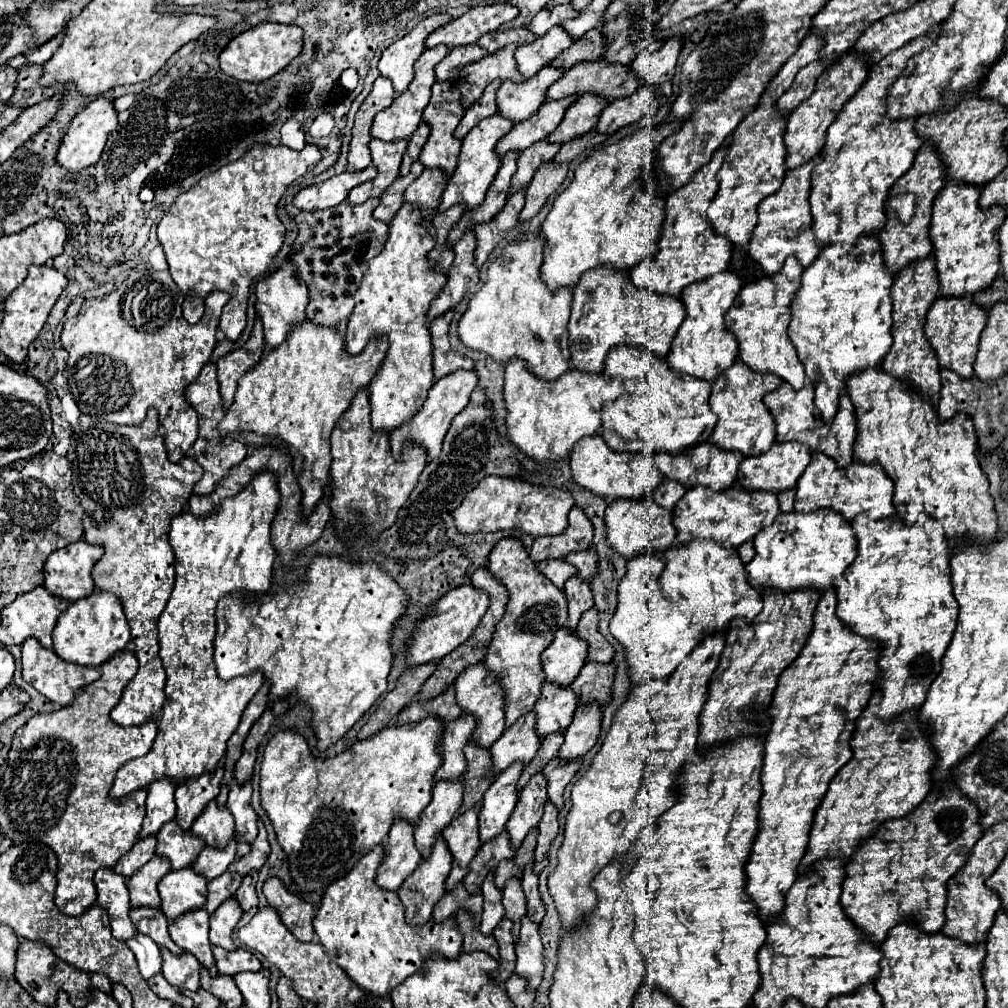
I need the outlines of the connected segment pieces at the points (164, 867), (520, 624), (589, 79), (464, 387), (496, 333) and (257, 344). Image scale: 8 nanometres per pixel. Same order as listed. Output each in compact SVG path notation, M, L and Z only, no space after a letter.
M150 859L134 879L128 879L128 891L130 891L130 905L132 907L158 907L160 895L158 895L158 883L160 879L170 871L170 863L166 859Z
M504 537L494 545L488 569L494 577L498 575L510 593L506 613L498 623L484 659L486 667L498 675L502 687L506 689L506 727L510 727L520 715L532 711L538 701L538 691L542 691L542 683L546 681L546 675L542 675L540 655L552 643L558 625L566 625L568 603L564 591L554 587L536 569L536 563L530 559L522 541L514 537Z
M604 59L582 61L578 67L566 71L566 75L548 89L548 99L562 99L568 95L596 93L608 101L632 95L640 87L638 79L630 75L628 65L608 63Z
M454 371L442 379L438 379L432 389L428 391L428 397L422 405L422 409L418 411L418 415L414 415L414 419L410 419L410 423L406 423L406 427L398 427L394 433L390 433L390 443L392 443L392 453L398 459L402 453L402 447L406 441L414 441L420 443L422 447L426 447L428 451L428 459L434 459L440 453L442 447L442 439L450 427L450 421L468 405L470 401L470 393L476 387L476 371Z
M542 231L520 235L516 241L506 245L502 253L490 263L484 285L472 295L468 309L464 311L458 323L460 341L470 347L492 355L498 363L508 363L512 357L524 359L526 367L542 379L558 379L570 367L570 351L568 351L568 317L572 303L572 289L550 291L540 279L540 267L544 263L544 247L546 237Z
M256 317L252 335L246 341L246 345L240 347L240 349L236 349L236 351L232 351L232 353L228 353L228 355L224 355L224 357L220 357L216 361L218 381L220 381L220 393L222 393L226 409L234 401L238 379L260 361L260 357L264 355L264 349L266 349L266 345L264 345L262 321L260 321L260 317Z

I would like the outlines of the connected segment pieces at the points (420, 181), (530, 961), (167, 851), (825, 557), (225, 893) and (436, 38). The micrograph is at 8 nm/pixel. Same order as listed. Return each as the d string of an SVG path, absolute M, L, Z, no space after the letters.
M424 169L424 173L406 189L404 199L418 205L422 211L434 211L442 203L448 175L440 169Z
M522 917L520 939L516 945L516 973L528 981L528 989L534 989L542 981L542 941L538 933L538 925L530 917Z
M174 821L166 823L166 827L162 827L162 831L158 831L156 837L156 853L168 857L172 869L188 867L198 857L198 851L204 849L204 843L202 839L198 839L198 835L194 835L192 831L190 835L182 835L182 831L178 831L178 823Z
M796 511L780 513L772 527L758 531L754 549L756 557L746 565L746 571L752 587L760 591L766 587L780 591L812 587L824 593L858 553L852 525L842 515L834 515L834 511L814 511L810 515L798 515Z
M230 871L222 873L218 879L208 881L208 901L206 901L208 913L216 911L222 901L234 897L240 883L242 883L242 877L238 873L230 873Z
M510 3L476 5L476 7L468 9L462 17L432 31L426 39L426 47L436 47L440 43L444 43L448 47L472 45L484 33L498 29L500 25L512 21L516 15L518 15L518 7L514 7Z

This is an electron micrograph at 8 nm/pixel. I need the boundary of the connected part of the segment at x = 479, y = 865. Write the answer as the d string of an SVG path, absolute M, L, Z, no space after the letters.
M504 831L502 835L496 835L494 839L490 839L490 843L484 843L478 849L474 863L470 863L470 875L466 875L466 879L462 881L464 887L470 893L480 891L480 885L488 869L494 869L494 865L498 865L502 859L512 859L512 857L514 857L514 849L510 847L510 835L506 835Z

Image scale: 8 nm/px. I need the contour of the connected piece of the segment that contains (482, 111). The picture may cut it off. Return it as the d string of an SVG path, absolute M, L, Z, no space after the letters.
M494 81L486 87L486 91L482 93L482 97L478 101L474 101L470 105L470 109L464 113L464 119L460 121L458 129L454 135L458 135L458 139L464 139L482 119L486 119L488 115L494 115L498 111L496 107L496 91L502 85L502 81Z

